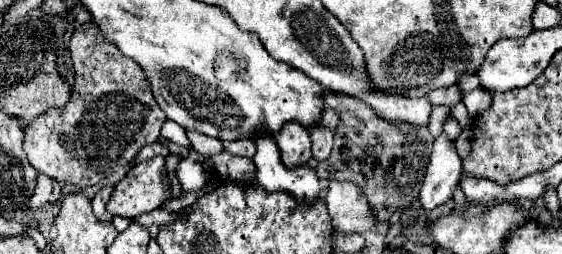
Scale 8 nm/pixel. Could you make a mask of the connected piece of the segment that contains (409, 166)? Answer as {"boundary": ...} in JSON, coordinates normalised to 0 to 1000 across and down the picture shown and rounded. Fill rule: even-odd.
{"boundary":[[[584,370],[577,394],[584,425],[605,449],[605,480],[594,520],[594,591],[584,638],[569,638],[562,661],[566,701],[637,724],[673,866],[694,866],[705,827],[722,827],[744,780],[754,677],[765,638],[772,543],[762,504],[690,488],[651,425],[644,394],[623,378]]]}

